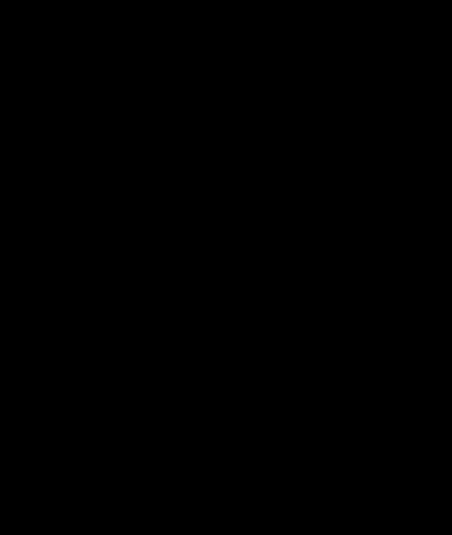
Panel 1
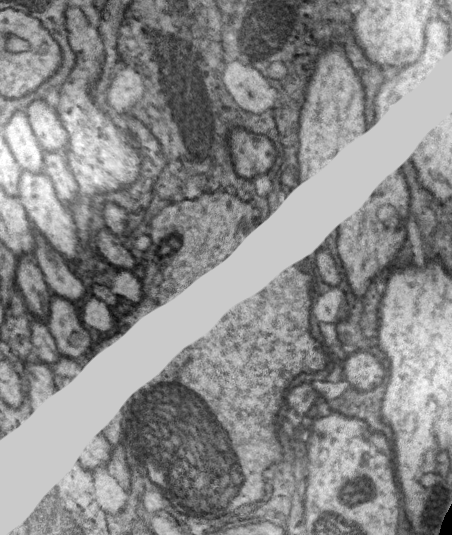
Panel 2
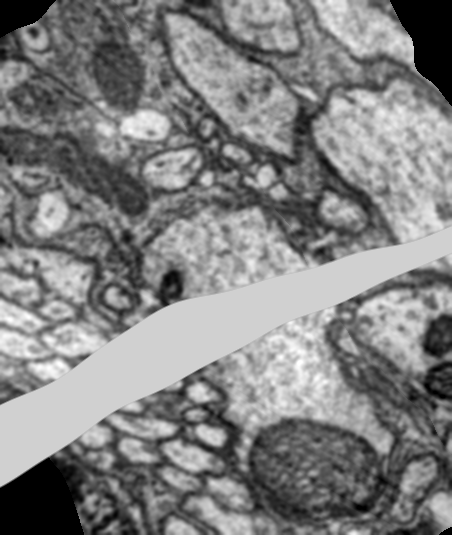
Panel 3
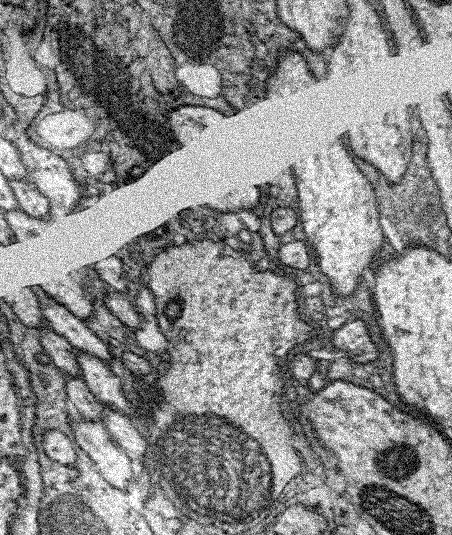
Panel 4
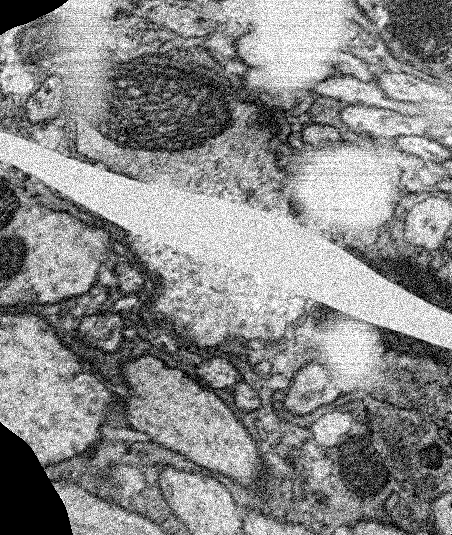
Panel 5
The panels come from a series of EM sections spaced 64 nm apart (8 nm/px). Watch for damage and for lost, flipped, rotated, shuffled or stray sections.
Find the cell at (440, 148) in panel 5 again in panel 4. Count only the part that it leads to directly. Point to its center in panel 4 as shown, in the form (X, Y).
(34, 205)

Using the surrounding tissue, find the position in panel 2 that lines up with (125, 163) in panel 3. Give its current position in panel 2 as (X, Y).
(208, 108)

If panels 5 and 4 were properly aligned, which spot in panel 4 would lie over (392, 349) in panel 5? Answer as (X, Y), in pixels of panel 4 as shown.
(115, 71)

